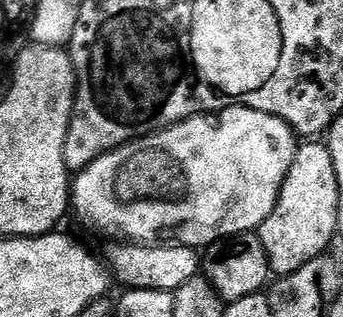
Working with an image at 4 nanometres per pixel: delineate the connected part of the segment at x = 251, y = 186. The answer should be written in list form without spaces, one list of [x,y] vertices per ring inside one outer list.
[[[234,105],[228,109],[219,110],[217,115],[200,115],[190,117],[184,121],[178,121],[176,125],[170,125],[167,129],[160,129],[157,133],[151,133],[148,137],[139,137],[128,145],[120,145],[105,155],[101,155],[89,167],[85,167],[74,178],[69,189],[69,201],[76,213],[87,225],[95,229],[104,229],[107,233],[120,233],[120,238],[131,243],[174,243],[187,245],[196,251],[202,250],[215,241],[229,235],[249,233],[258,230],[260,225],[273,211],[273,207],[279,198],[281,187],[285,183],[285,175],[289,175],[289,167],[293,167],[293,159],[297,148],[297,134],[290,125],[286,125],[281,119],[277,119],[268,113],[253,111],[249,107]]]

